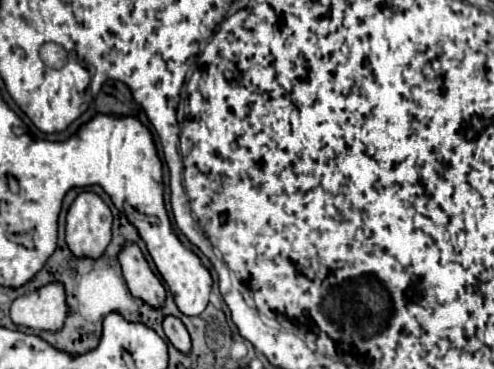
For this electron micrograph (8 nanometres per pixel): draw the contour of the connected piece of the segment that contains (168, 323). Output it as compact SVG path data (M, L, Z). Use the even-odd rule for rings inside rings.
M165 316L163 318L163 332L169 338L169 342L179 350L179 352L189 352L191 350L191 338L183 322L175 316Z

